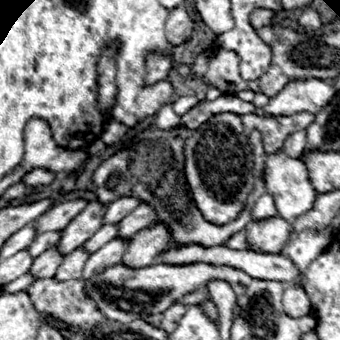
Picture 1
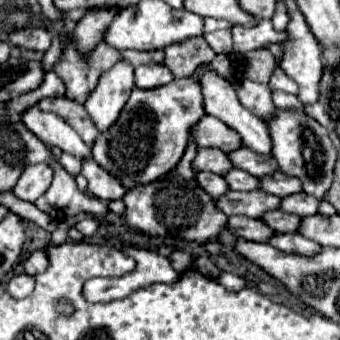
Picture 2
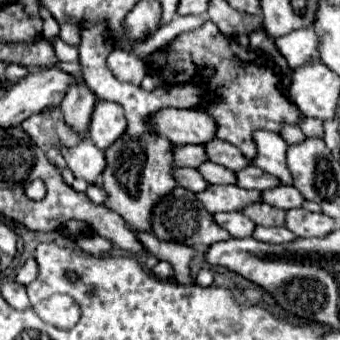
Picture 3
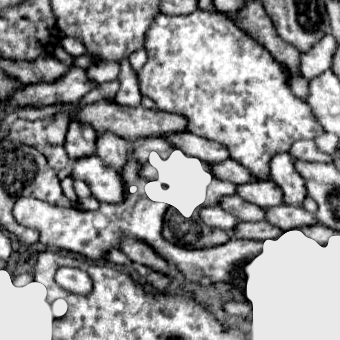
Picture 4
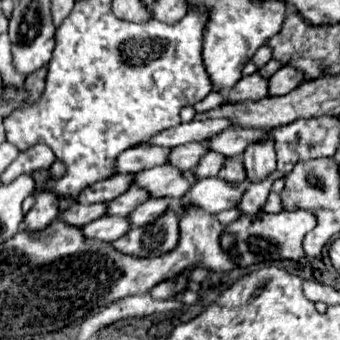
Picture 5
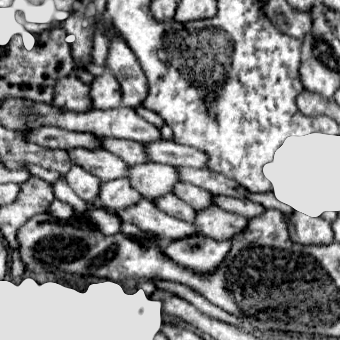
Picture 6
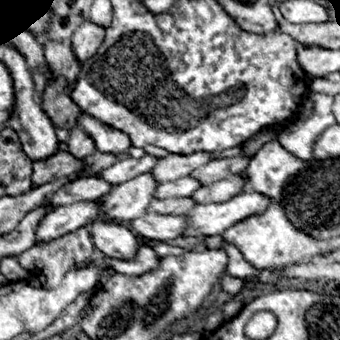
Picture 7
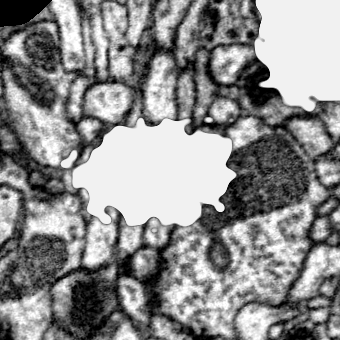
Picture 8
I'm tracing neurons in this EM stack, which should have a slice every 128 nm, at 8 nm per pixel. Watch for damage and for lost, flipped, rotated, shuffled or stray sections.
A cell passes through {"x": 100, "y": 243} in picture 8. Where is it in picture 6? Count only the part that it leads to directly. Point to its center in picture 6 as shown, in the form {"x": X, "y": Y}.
{"x": 146, "y": 214}

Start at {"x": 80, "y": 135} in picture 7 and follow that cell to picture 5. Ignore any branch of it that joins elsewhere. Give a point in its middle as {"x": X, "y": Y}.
{"x": 253, "y": 87}

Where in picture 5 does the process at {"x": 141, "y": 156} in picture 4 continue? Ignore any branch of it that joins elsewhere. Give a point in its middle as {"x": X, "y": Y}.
{"x": 232, "y": 141}

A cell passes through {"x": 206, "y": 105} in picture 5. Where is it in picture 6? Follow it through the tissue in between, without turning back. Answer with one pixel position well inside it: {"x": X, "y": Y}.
{"x": 151, "y": 117}

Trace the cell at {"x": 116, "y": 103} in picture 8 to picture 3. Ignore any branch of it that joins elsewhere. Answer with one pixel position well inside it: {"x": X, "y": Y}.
{"x": 79, "y": 102}

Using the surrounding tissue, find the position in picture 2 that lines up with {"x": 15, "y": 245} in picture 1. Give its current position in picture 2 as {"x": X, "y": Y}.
{"x": 323, "y": 248}

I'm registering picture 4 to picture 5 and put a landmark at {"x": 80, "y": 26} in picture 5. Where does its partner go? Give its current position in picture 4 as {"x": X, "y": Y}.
{"x": 264, "y": 28}

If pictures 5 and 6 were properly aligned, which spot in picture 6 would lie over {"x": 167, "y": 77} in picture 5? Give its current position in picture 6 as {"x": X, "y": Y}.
{"x": 174, "y": 74}

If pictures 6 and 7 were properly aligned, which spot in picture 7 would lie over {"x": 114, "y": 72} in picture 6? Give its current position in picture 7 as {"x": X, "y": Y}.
{"x": 66, "y": 125}

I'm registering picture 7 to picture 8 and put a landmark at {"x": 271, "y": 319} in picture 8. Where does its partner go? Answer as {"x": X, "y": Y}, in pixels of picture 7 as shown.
{"x": 270, "y": 22}

